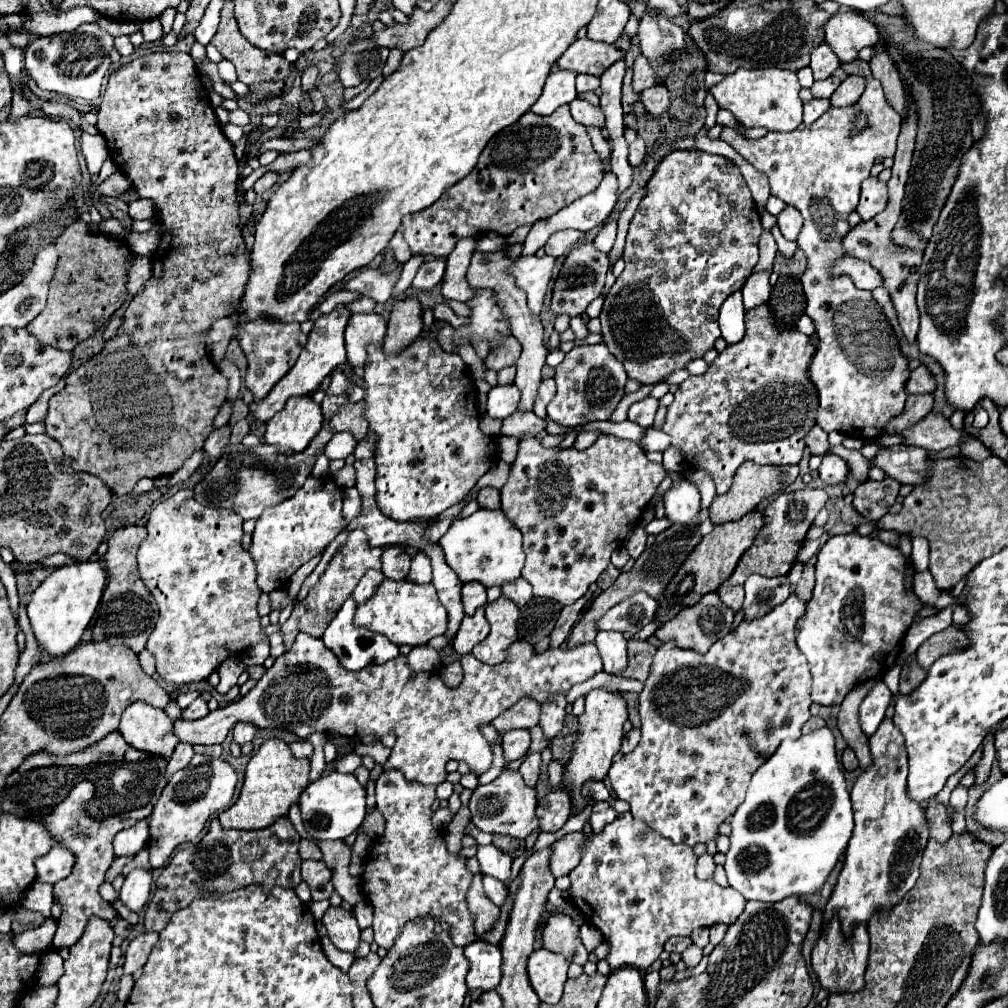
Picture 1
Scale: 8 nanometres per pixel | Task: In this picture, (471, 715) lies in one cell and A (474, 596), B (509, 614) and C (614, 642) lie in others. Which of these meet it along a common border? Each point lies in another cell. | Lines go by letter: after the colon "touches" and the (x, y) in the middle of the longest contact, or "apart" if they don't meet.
A: apart
B: touches (493, 664)
C: touches (599, 654)

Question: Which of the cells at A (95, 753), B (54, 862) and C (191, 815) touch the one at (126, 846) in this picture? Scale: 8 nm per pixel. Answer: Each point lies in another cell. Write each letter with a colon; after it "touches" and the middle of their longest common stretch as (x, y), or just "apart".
A: touches (120, 831)
B: apart
C: touches (149, 831)

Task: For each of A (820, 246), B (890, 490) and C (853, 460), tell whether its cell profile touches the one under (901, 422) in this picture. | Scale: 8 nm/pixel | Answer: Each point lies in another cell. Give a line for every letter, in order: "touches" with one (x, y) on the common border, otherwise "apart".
A: touches (897, 415)
B: apart
C: apart

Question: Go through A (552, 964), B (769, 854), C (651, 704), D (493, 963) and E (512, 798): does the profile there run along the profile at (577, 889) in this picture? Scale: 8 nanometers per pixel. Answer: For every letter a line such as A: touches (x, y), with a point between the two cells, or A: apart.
A: apart
B: touches (738, 891)
C: touches (658, 831)
D: apart
E: apart

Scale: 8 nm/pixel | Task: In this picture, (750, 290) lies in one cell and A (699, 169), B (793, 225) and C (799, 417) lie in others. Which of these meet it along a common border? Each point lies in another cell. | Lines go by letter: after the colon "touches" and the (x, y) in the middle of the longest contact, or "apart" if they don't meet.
A: touches (746, 280)
B: apart
C: touches (756, 306)

